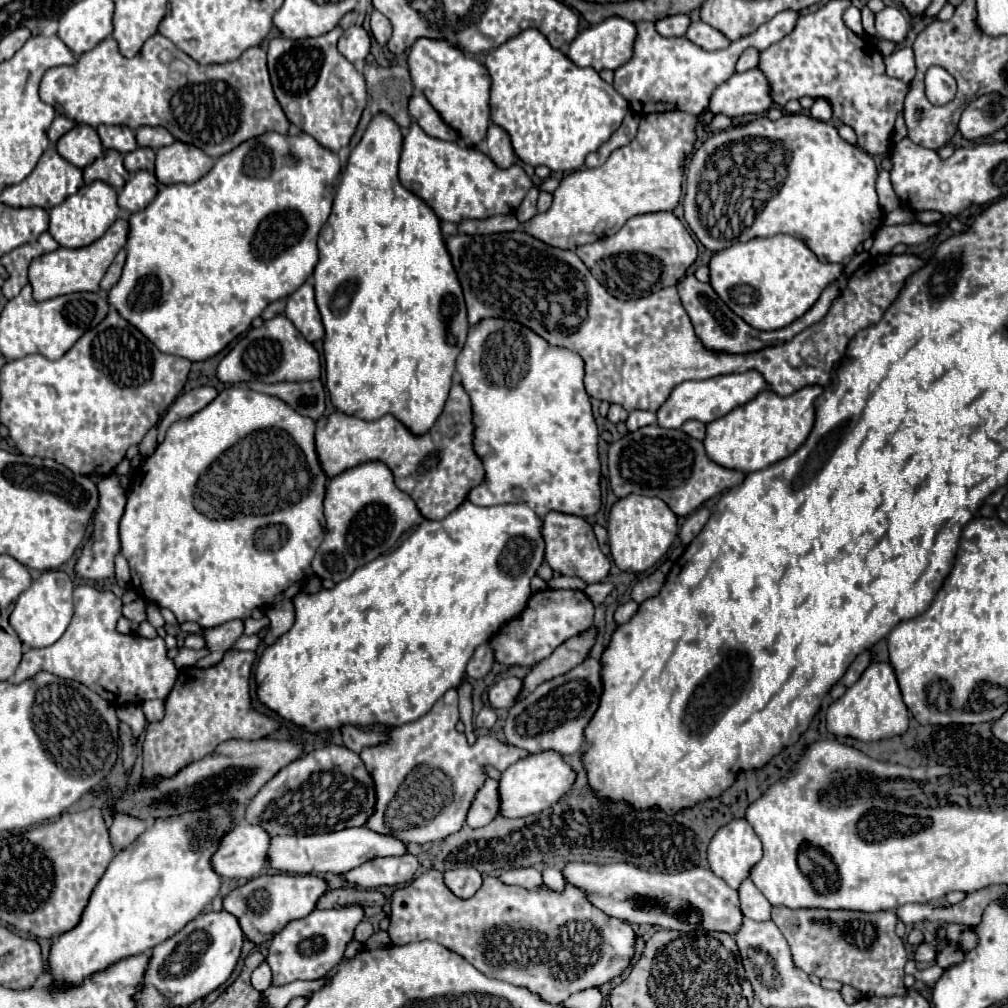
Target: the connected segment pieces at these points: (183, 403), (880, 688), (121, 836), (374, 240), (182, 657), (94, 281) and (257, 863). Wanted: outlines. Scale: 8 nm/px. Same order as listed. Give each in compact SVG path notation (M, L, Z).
M201 386L201 388L195 388L195 390L189 390L185 394L181 394L165 412L165 416L161 418L159 422L159 442L163 442L165 438L165 432L167 428L181 420L181 418L187 418L187 416L193 416L195 412L203 410L213 398L217 396L217 390L213 386Z
M871 662L861 678L851 688L847 688L843 698L833 702L827 710L827 730L831 734L851 736L865 742L899 736L907 730L907 724L909 710L901 698L895 670L889 662Z
M117 814L113 820L113 826L109 828L115 850L119 852L125 846L129 846L139 834L147 830L147 826L149 822L139 822L139 818L127 818L127 814Z
M375 114L375 118L369 122L367 130L363 132L359 144L351 150L349 164L345 172L341 174L341 182L337 188L332 204L331 216L319 234L317 246L319 251L319 264L315 266L313 278L315 278L315 300L319 306L319 312L323 316L323 326L325 326L325 340L323 340L323 356L325 356L325 372L327 372L327 390L331 396L331 402L337 410L357 416L361 420L377 420L385 414L393 414L397 420L401 420L413 434L425 434L435 420L439 418L449 388L451 388L451 378L455 372L455 358L461 352L469 322L467 322L467 310L465 310L465 300L461 292L461 284L457 280L457 272L451 262L451 254L445 246L445 236L441 232L441 220L433 212L431 206L427 206L419 196L409 192L397 176L397 164L401 156L401 146L403 146L403 134L387 114Z
M179 648L179 654L175 656L175 666L181 670L181 668L189 668L189 666L195 666L197 660L201 660L203 656L207 656L207 648L203 650L189 650L189 648Z
M119 218L99 240L85 248L69 250L69 248L57 248L55 252L43 254L35 258L29 266L29 282L33 286L33 298L37 302L63 296L63 294L73 294L73 292L97 292L99 296L106 299L108 292L99 291L99 282L105 276L107 268L115 260L117 252L125 246L129 236L129 222L125 218Z
M239 822L221 840L213 868L223 878L253 878L267 866L271 836L261 826Z

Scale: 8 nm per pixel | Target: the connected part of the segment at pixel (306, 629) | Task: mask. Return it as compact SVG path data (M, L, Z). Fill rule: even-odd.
M465 500L457 506L449 516L443 520L423 520L393 552L383 554L371 560L367 566L359 566L347 580L335 584L331 590L321 590L317 594L297 594L293 604L297 604L297 622L293 628L283 634L275 644L271 644L257 662L257 694L259 700L275 710L285 720L309 730L337 730L345 724L353 726L403 726L407 722L415 722L417 718L425 716L431 706L449 690L457 688L461 678L465 676L465 666L473 656L475 648L483 642L489 642L493 634L511 618L517 618L527 606L527 598L531 598L531 578L537 574L537 568L545 562L545 542L543 542L543 518L537 516L527 504L499 504L499 506L475 506L473 502Z

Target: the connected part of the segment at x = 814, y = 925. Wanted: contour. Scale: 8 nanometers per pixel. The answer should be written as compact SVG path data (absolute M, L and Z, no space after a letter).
M773 906L771 920L779 926L783 936L791 946L791 954L795 964L819 978L837 980L841 984L849 984L859 990L863 996L903 996L907 988L903 984L903 968L907 962L907 952L901 938L895 934L897 916L893 912L851 912L851 910L819 910L819 908L803 908L791 910L787 906Z

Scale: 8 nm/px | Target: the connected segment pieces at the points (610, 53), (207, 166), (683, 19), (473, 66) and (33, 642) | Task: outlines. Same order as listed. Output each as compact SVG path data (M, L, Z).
M607 18L597 26L591 26L587 30L579 32L579 36L569 44L567 56L577 64L577 66L591 66L595 70L617 70L625 62L631 60L633 56L633 44L637 38L637 30L633 22L627 22L625 18Z
M175 140L171 146L157 150L155 174L161 184L193 184L211 170L213 162L203 150Z
M675 14L675 16L667 16L667 18L659 20L655 26L661 36L669 38L669 36L685 36L689 24L691 24L691 20L687 14Z
M419 38L407 56L409 72L415 90L423 92L431 106L441 114L441 118L455 128L467 146L477 146L485 138L489 128L489 88L491 78L487 74L485 64L479 60L467 58L463 50L451 46L447 40Z
M61 570L41 574L15 602L9 624L15 628L21 642L29 648L45 648L57 642L73 618L73 582Z

